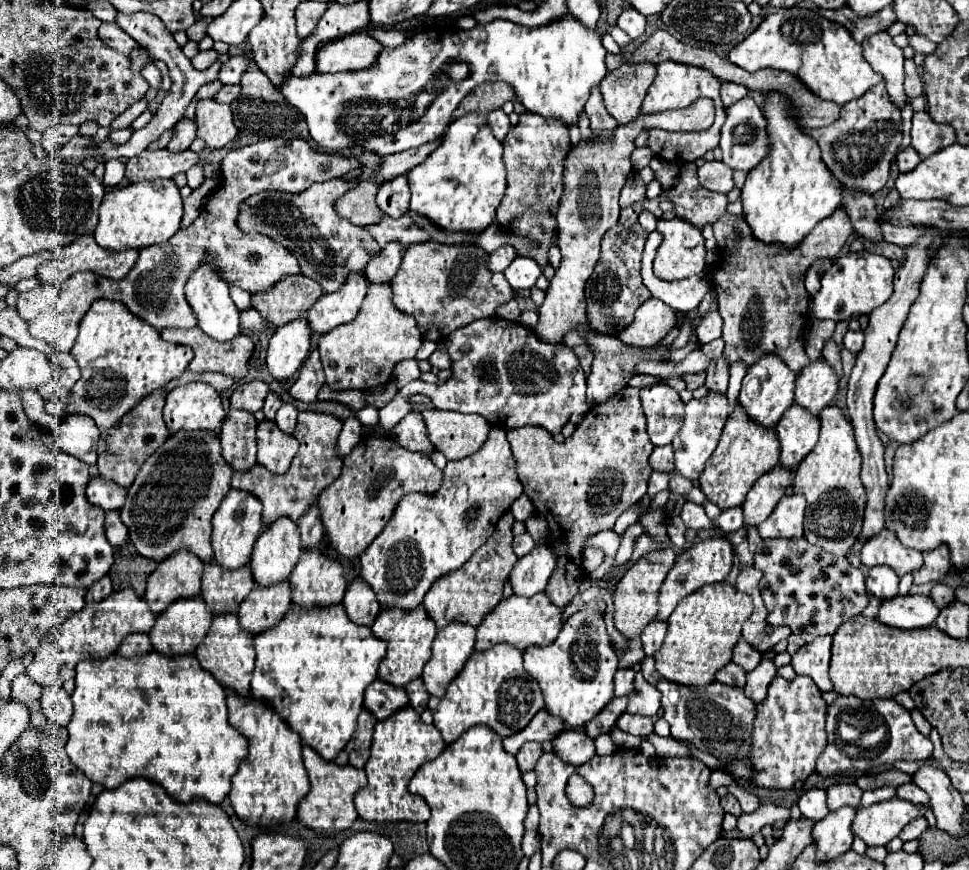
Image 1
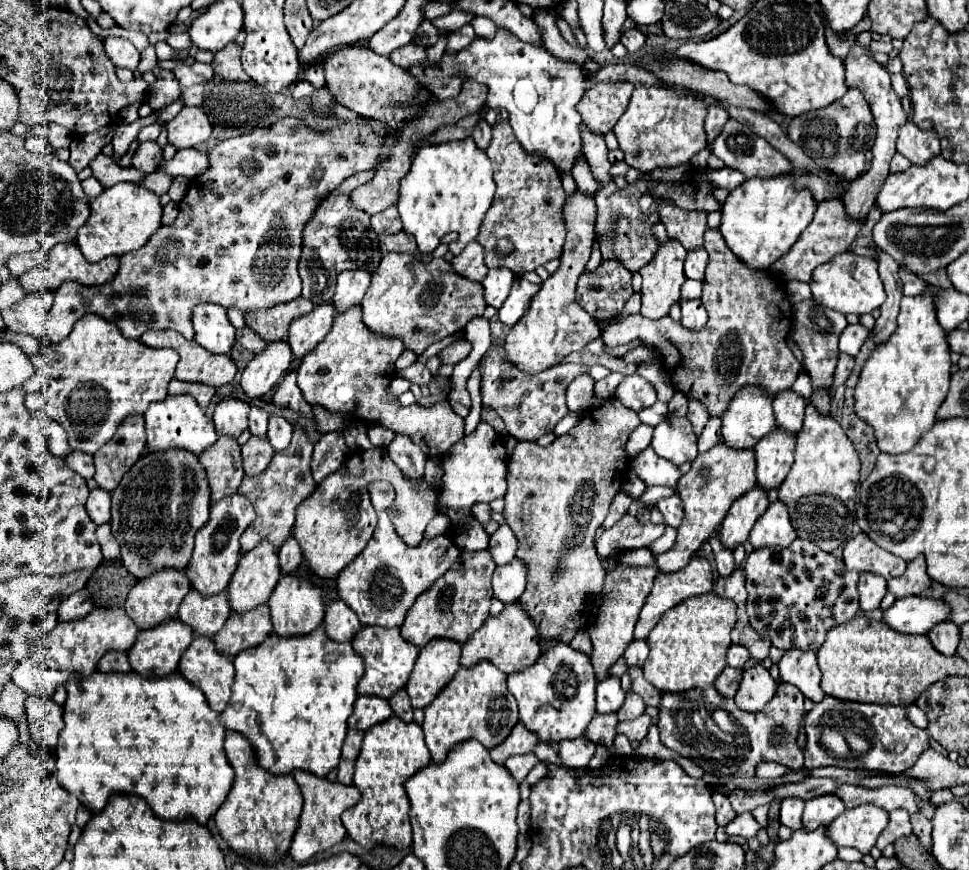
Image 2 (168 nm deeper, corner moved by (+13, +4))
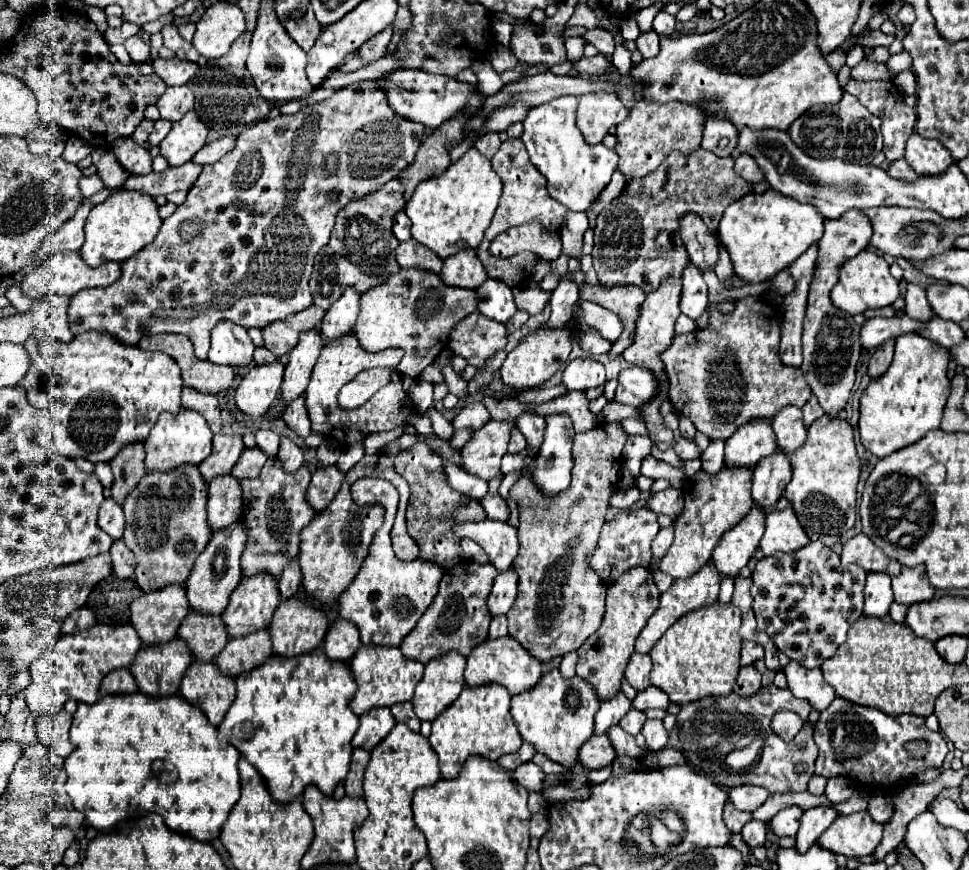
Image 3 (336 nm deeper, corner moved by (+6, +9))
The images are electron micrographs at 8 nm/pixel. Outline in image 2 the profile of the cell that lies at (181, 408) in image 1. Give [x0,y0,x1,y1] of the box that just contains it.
[145,395,217,455]

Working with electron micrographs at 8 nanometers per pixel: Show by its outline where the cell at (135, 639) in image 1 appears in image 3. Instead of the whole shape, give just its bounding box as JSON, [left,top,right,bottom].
[98,668,138,696]

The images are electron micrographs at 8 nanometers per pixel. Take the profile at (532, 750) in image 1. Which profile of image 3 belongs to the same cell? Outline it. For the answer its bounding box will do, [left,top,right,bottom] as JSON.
[512,762,544,792]

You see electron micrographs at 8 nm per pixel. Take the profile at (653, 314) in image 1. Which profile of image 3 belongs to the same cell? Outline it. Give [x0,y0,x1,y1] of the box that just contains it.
[660,296,812,440]

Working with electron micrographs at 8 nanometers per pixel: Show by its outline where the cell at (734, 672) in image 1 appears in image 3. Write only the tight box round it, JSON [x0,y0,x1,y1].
[734,666,760,696]

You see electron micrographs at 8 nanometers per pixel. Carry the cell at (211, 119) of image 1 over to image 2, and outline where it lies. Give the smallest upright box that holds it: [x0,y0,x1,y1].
[167,107,213,149]

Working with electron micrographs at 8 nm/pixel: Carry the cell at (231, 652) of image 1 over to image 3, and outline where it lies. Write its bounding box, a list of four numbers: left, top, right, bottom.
[180,660,236,726]

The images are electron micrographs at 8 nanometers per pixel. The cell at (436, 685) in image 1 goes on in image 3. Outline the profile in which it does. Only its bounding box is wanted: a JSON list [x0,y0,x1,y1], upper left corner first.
[412,652,466,720]

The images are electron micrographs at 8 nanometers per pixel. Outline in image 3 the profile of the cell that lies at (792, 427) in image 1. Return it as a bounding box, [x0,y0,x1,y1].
[752,450,792,510]

